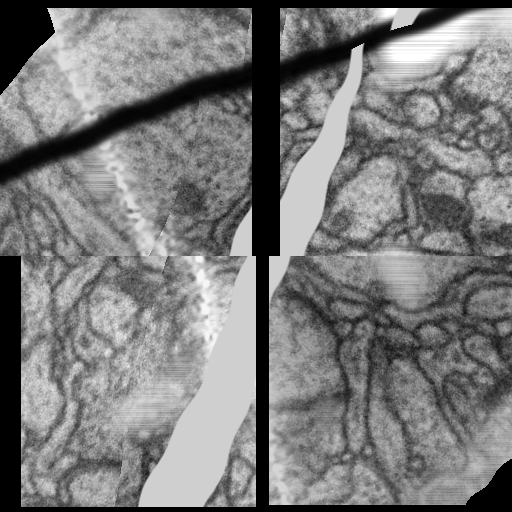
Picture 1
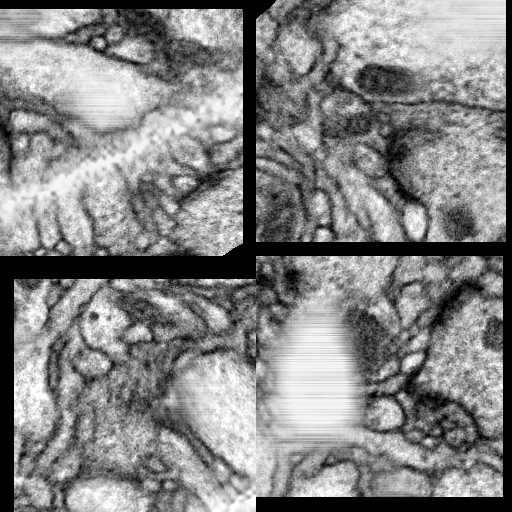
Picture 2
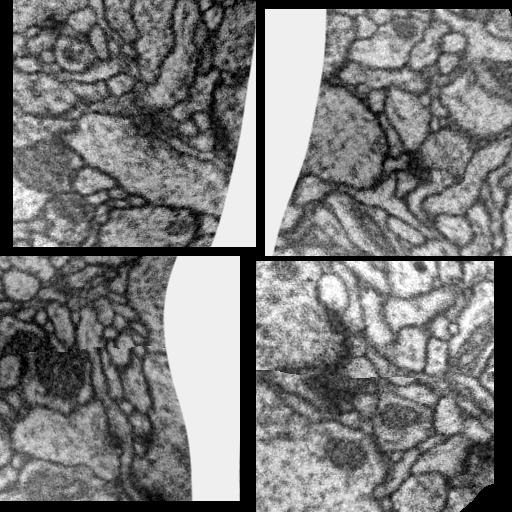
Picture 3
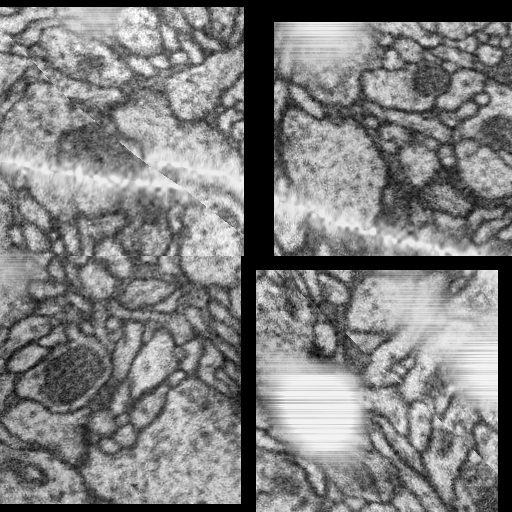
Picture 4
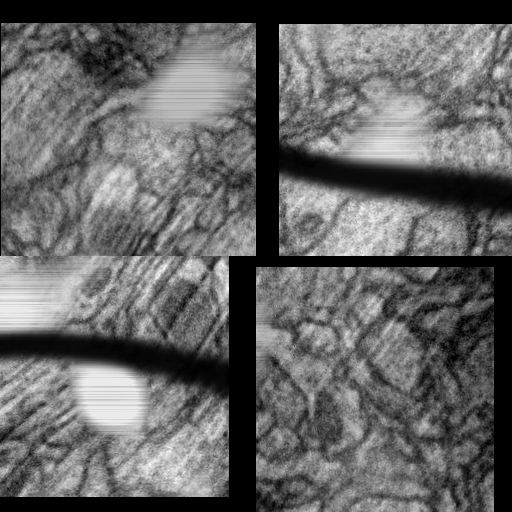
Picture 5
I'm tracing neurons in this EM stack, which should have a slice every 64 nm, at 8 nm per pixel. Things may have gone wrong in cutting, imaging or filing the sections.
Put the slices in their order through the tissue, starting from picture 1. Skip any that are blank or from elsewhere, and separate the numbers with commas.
1, 2, 3, 4, 5

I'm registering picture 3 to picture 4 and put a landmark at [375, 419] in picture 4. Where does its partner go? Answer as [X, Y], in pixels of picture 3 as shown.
[392, 367]

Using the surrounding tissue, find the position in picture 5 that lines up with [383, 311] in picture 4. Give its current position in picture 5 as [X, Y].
[393, 358]

